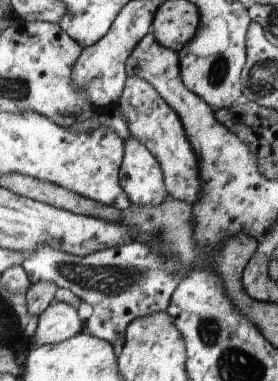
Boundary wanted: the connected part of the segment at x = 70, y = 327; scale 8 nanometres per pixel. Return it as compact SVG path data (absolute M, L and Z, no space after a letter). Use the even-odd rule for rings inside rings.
M54 302L39 315L38 328L31 340L36 348L46 344L56 345L84 331L85 326L72 304Z

